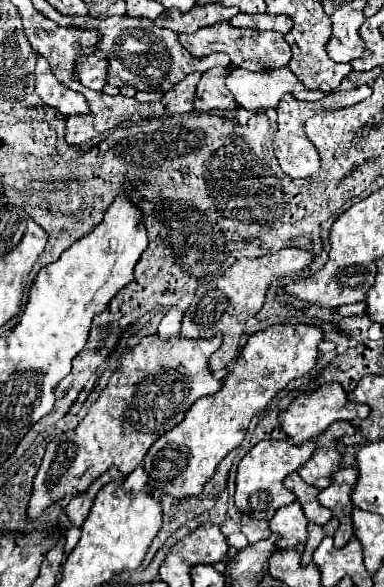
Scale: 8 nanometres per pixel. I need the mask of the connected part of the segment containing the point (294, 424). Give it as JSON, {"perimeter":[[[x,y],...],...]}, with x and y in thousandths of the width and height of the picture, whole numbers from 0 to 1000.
{"perimeter":[[[846,654],[820,668],[773,675],[763,688],[727,705],[727,722],[779,760],[826,746],[852,733],[852,726],[862,726],[862,719],[883,716],[878,705],[898,688],[904,668],[893,658]]]}

